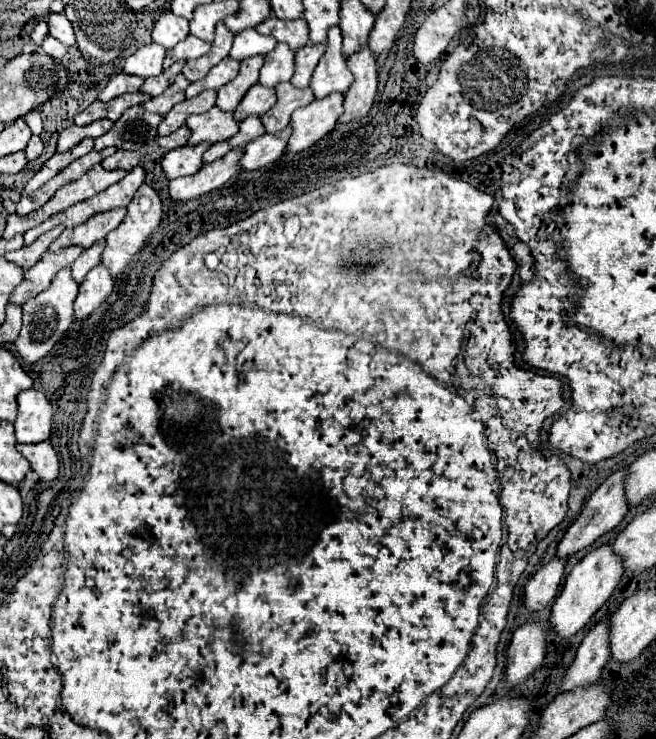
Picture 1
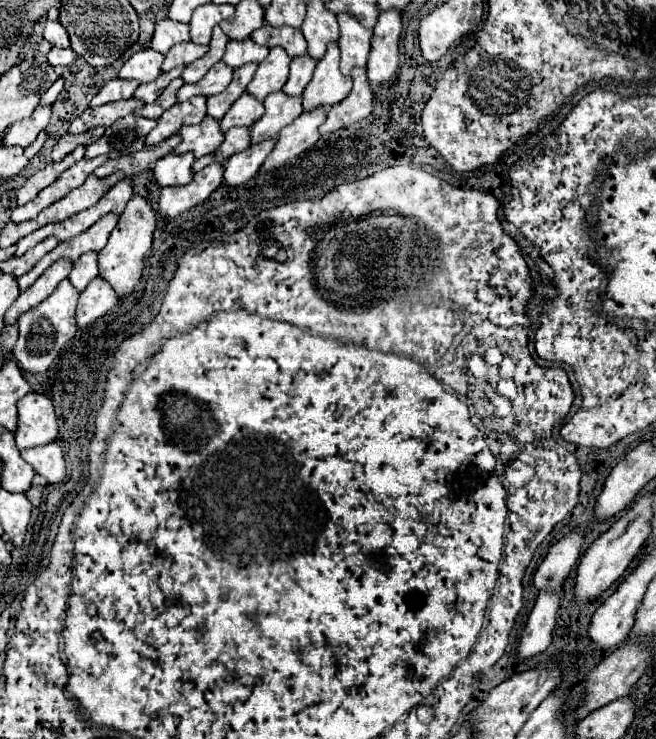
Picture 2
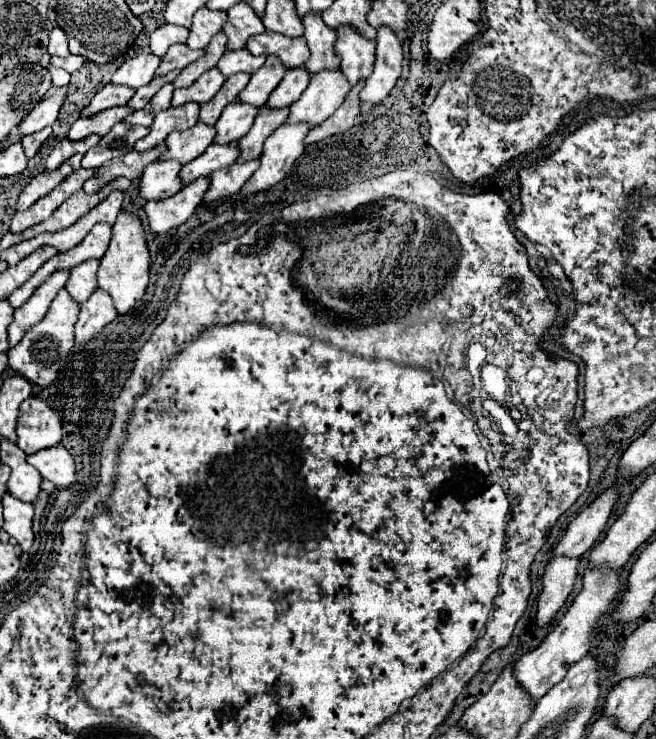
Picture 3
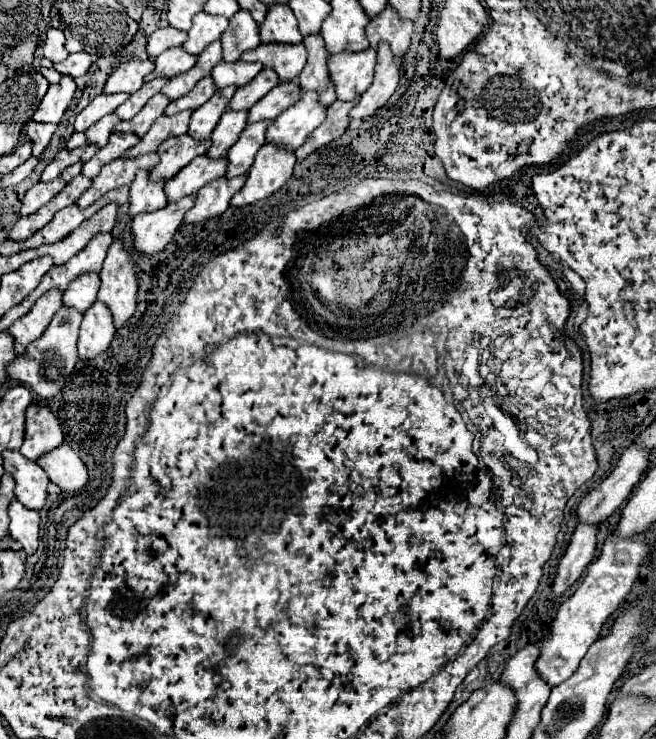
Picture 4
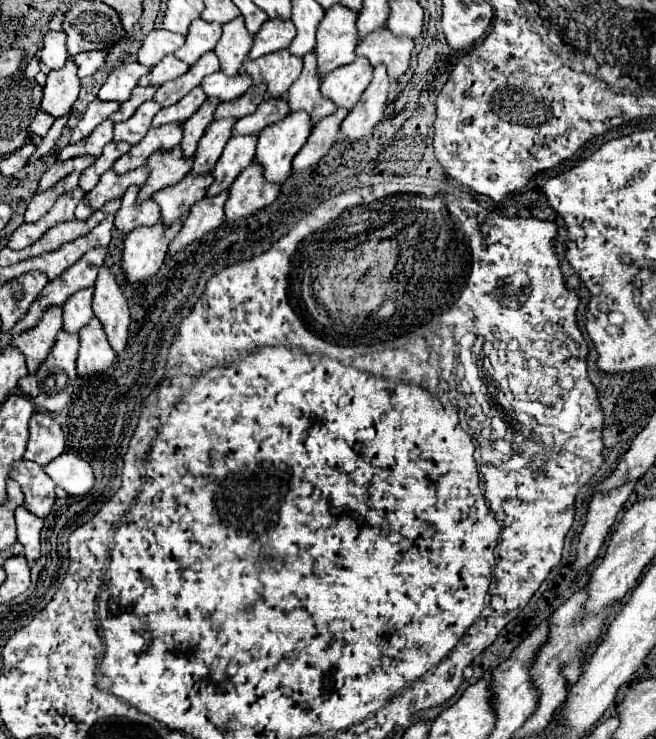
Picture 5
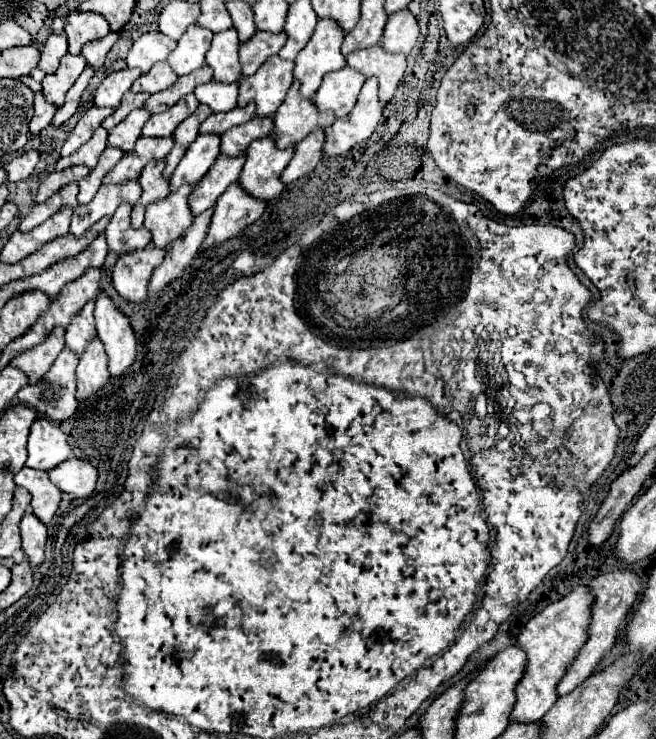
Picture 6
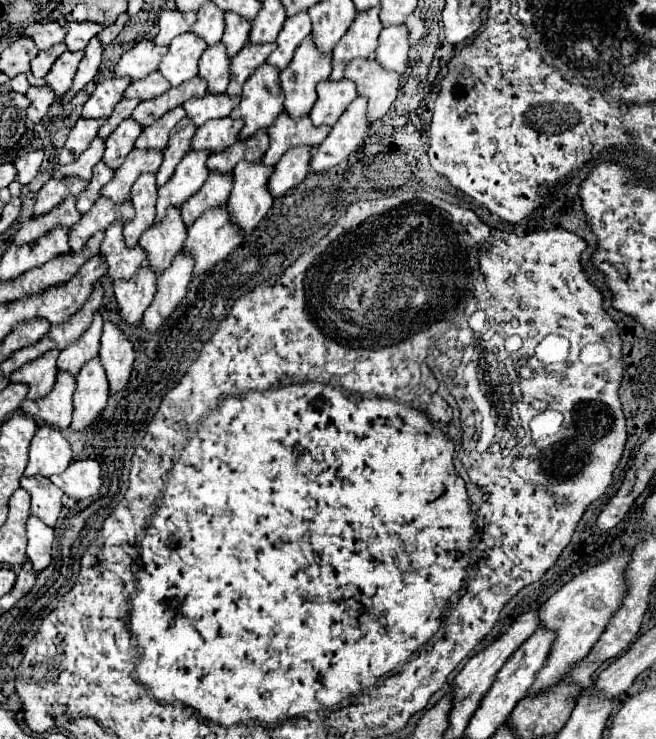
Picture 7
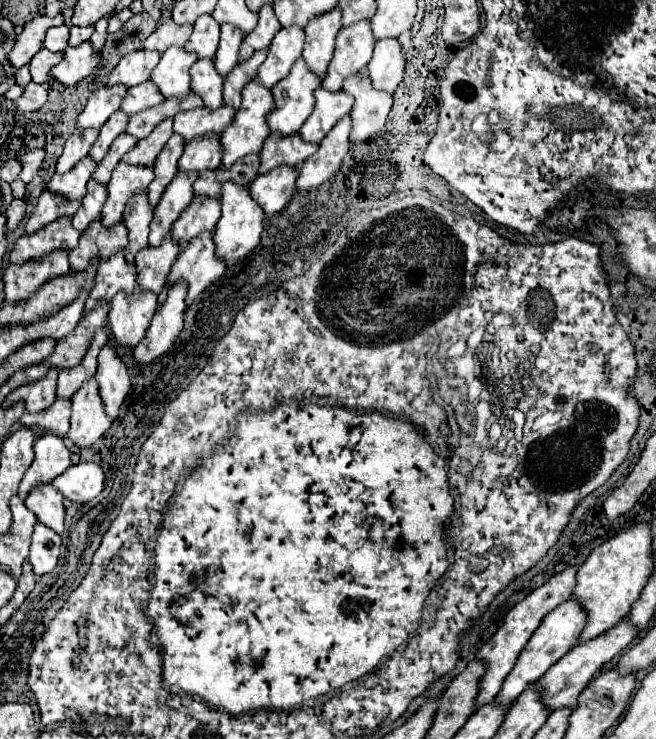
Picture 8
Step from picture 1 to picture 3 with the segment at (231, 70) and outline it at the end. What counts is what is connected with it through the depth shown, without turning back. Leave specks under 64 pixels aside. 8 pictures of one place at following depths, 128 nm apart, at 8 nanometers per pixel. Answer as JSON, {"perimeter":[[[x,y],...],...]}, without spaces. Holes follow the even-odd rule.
{"perimeter":[[[212,68],[208,72],[204,72],[190,88],[182,88],[182,90],[174,90],[174,98],[172,98],[172,106],[178,108],[186,102],[196,102],[196,104],[204,104],[208,100],[212,100],[212,96],[222,88],[224,84],[224,76]]]}

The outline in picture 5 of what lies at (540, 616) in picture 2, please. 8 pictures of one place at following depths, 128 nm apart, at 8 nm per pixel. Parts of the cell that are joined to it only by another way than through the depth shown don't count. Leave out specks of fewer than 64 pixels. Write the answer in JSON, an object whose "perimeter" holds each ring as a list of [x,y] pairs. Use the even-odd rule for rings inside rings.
{"perimeter":[[[632,480],[620,488],[614,488],[606,494],[596,494],[588,506],[588,514],[586,514],[586,524],[582,528],[580,534],[580,542],[578,542],[578,550],[576,550],[576,560],[574,560],[574,568],[586,568],[600,552],[610,526],[616,520],[616,514],[624,508],[626,500],[630,498],[630,494],[634,492],[638,480]]]}

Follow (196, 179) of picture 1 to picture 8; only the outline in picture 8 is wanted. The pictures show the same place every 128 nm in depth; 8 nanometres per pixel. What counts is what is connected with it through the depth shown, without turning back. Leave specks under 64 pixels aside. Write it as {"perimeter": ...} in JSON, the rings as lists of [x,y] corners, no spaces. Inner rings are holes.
{"perimeter":[[[136,292],[132,294],[132,298],[128,298],[126,294],[116,294],[110,302],[108,314],[110,332],[116,344],[134,350],[142,342],[156,306],[156,294],[144,294],[144,298],[140,298],[140,294]]]}

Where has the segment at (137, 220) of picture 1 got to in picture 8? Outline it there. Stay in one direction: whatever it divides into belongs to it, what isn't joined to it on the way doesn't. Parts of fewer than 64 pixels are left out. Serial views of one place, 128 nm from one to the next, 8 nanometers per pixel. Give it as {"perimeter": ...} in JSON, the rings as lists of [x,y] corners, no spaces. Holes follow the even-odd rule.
{"perimeter":[[[104,346],[98,356],[96,382],[100,390],[100,398],[104,400],[104,410],[110,420],[114,420],[120,412],[120,406],[130,392],[130,374],[126,364],[116,356],[114,348]]]}

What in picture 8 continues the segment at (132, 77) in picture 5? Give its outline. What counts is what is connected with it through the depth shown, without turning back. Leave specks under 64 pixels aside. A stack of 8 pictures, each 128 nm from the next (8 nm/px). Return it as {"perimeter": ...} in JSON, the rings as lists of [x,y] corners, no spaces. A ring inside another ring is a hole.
{"perimeter":[[[104,86],[92,92],[82,114],[78,116],[76,128],[78,130],[102,128],[102,124],[110,118],[110,114],[120,108],[120,100],[124,98],[124,94],[126,94],[126,86]]]}

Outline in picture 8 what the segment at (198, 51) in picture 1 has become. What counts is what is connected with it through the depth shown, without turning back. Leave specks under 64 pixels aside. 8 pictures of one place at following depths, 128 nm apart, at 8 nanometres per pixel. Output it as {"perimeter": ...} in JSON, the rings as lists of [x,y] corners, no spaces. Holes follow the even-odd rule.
{"perimeter":[[[142,82],[138,86],[132,86],[128,88],[122,104],[120,104],[120,110],[126,114],[126,116],[132,116],[132,114],[138,114],[142,110],[148,110],[148,108],[154,108],[158,104],[162,104],[164,98],[160,98],[156,86],[152,86],[152,82]]]}

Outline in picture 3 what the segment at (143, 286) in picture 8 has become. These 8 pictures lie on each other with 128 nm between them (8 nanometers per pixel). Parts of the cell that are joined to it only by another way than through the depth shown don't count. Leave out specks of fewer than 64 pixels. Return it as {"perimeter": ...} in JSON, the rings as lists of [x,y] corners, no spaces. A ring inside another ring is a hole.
{"perimeter":[[[232,142],[232,146],[212,144],[212,146],[208,146],[208,150],[200,158],[182,166],[180,180],[182,180],[182,184],[192,184],[196,178],[210,176],[218,168],[228,168],[236,162],[238,154],[240,154],[238,144],[234,144],[234,142]]]}

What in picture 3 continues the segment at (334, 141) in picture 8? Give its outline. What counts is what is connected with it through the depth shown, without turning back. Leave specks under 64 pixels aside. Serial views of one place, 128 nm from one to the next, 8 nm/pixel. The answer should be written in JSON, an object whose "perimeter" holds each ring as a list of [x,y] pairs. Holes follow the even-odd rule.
{"perimeter":[[[384,26],[378,30],[374,72],[370,74],[366,86],[360,92],[360,102],[372,104],[382,102],[394,88],[396,80],[400,78],[400,72],[402,72],[402,44],[396,38],[396,34],[392,34],[392,30]]]}

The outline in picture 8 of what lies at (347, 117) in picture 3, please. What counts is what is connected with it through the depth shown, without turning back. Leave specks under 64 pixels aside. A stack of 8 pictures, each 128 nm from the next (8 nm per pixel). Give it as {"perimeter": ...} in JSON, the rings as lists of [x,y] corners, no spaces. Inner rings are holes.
{"perimeter":[[[280,168],[280,170],[270,170],[268,174],[262,174],[256,178],[256,182],[252,182],[250,196],[264,210],[266,218],[276,216],[290,202],[294,194],[296,176],[298,176],[296,170]]]}

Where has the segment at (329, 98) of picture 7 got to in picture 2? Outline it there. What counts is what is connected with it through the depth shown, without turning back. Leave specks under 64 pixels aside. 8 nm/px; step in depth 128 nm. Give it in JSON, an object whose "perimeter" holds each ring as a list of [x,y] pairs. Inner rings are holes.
{"perimeter":[[[338,14],[338,24],[340,24],[340,52],[342,52],[342,62],[340,70],[344,76],[350,76],[352,68],[364,68],[368,62],[370,54],[370,40],[372,32],[356,22],[350,14]]]}

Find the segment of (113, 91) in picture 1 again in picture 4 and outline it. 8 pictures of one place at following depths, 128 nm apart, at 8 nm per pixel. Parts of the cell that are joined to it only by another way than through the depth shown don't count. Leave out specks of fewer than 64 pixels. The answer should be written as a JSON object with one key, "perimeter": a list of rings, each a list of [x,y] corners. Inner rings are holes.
{"perimeter":[[[100,94],[96,96],[78,116],[76,116],[76,122],[74,122],[74,128],[80,132],[80,130],[88,130],[90,126],[94,126],[100,118],[104,118],[106,114],[112,114],[124,100],[128,100],[128,94]]]}

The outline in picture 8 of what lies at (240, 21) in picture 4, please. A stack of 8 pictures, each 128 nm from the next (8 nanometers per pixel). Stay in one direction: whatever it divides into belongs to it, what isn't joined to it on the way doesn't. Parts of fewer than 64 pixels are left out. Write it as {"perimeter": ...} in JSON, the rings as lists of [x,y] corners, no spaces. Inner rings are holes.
{"perimeter":[[[204,60],[204,62],[196,62],[190,68],[190,88],[194,94],[198,94],[204,102],[206,110],[216,110],[222,106],[222,84],[224,80],[216,74],[216,70],[212,70],[212,60]]]}

